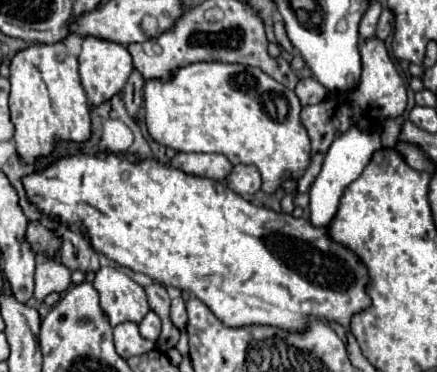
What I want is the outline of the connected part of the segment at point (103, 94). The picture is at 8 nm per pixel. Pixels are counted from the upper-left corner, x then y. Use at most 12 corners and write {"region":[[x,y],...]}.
{"region":[[86,36],[80,78],[88,102],[118,94],[130,72],[126,46]]}

